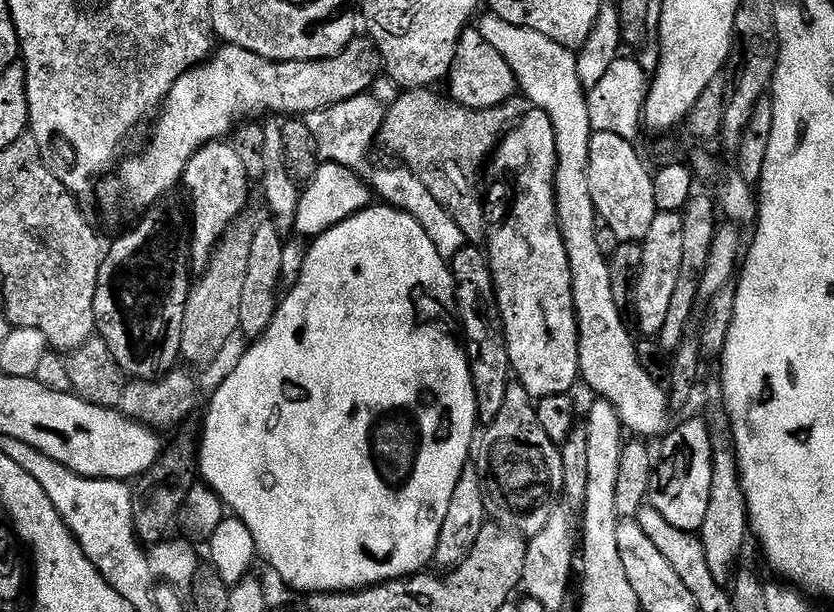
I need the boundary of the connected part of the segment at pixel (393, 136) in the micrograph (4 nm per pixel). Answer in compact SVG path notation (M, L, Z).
M431 87L401 91L401 96L387 105L378 140L434 194L446 214L458 222L465 241L480 246L487 241L490 231L490 223L484 217L484 200L480 197L480 171L486 168L508 131L527 114L528 98L517 94L498 106L467 108L451 98L443 100L434 91Z

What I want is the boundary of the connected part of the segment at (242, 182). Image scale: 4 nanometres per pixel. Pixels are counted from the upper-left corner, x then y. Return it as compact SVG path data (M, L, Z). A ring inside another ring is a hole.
M213 142L199 148L184 171L183 187L192 191L190 204L190 256L197 265L207 264L221 236L240 217L248 204L250 181L231 143Z

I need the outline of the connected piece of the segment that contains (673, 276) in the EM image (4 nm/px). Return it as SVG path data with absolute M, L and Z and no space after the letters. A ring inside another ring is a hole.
M657 212L650 231L642 241L642 270L636 283L636 307L634 317L640 327L640 336L659 337L662 325L666 323L666 314L670 311L670 297L674 295L674 286L678 283L678 270L682 266L682 226L683 212Z

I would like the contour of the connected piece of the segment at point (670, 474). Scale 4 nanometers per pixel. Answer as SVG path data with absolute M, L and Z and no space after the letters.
M688 420L681 428L673 427L663 437L662 443L672 448L664 461L655 465L652 485L648 491L648 504L662 518L681 526L698 526L706 518L706 502L710 502L713 446L710 428L700 420Z

